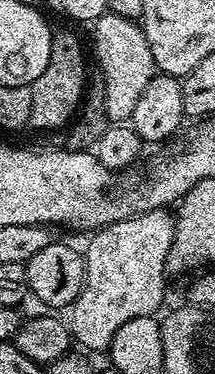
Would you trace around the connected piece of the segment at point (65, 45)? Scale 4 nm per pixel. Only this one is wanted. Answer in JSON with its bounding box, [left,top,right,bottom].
[27,30,89,130]

